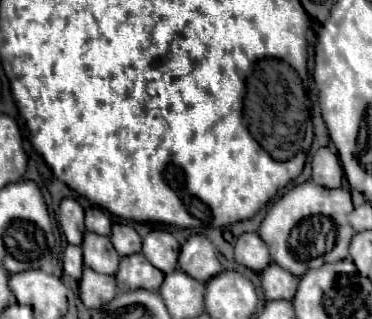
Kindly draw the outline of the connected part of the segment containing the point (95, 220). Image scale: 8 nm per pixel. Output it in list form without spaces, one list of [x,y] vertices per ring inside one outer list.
[[[96,206],[86,210],[86,230],[100,236],[110,236],[110,228],[112,228],[112,220],[106,210],[96,208]]]

